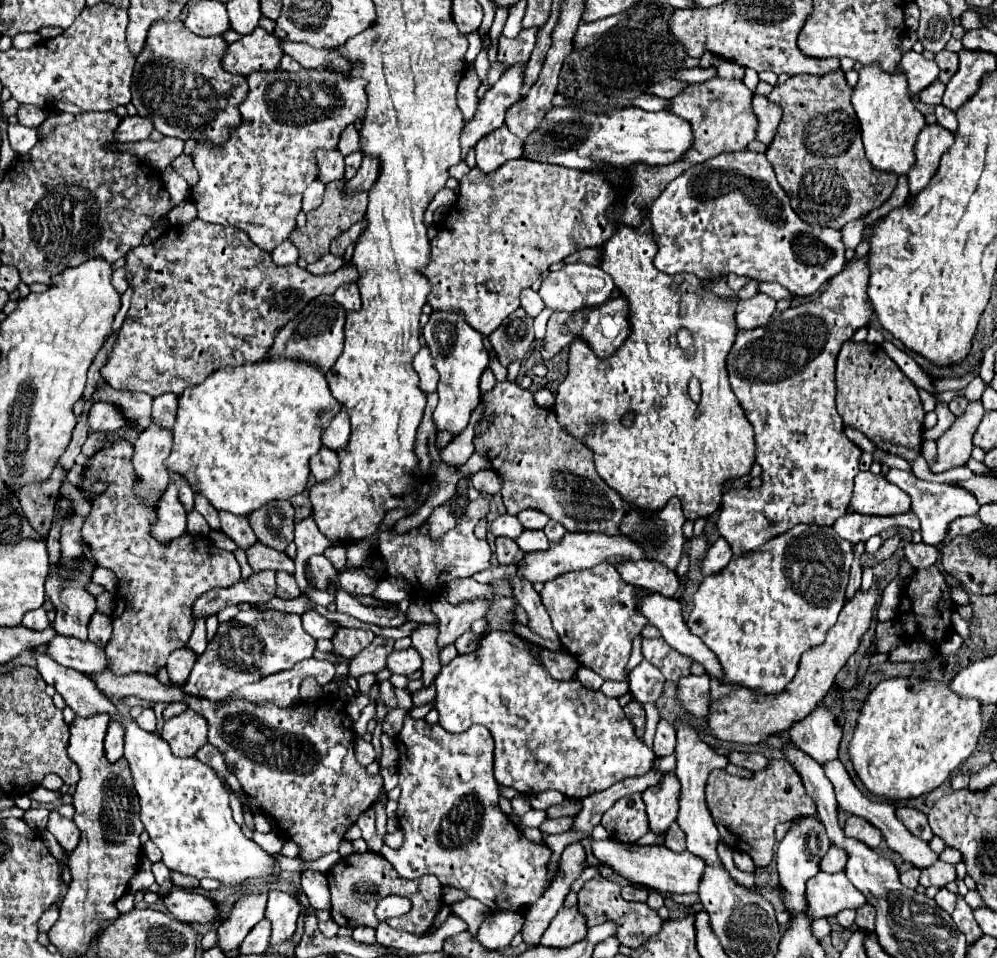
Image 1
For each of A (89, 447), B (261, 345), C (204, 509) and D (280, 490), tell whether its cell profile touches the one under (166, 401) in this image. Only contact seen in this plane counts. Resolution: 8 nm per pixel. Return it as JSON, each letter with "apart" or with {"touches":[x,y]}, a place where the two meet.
{"A":"apart","B":{"touches":[166,393]},"C":"apart","D":{"touches":[175,412]}}

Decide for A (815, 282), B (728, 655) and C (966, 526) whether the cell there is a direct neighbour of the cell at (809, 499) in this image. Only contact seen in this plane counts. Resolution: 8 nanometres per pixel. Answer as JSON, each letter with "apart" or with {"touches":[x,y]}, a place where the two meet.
{"A":{"touches":[833,277]},"B":{"touches":[805,524]},"C":"apart"}

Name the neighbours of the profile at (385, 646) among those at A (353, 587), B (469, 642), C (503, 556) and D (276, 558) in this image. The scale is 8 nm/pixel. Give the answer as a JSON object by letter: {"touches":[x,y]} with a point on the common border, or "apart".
{"A":"apart","B":"apart","C":"apart","D":"apart"}

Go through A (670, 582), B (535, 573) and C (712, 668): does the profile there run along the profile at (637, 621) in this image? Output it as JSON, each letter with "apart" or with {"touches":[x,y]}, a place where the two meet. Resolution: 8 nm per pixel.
{"A":{"touches":[626,581]},"B":{"touches":[579,569]},"C":{"touches":[640,609]}}

